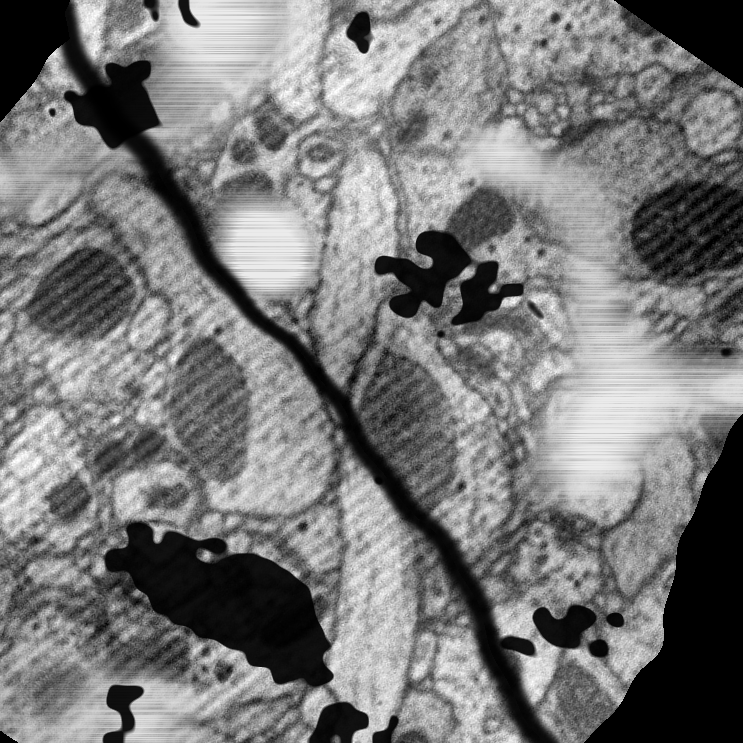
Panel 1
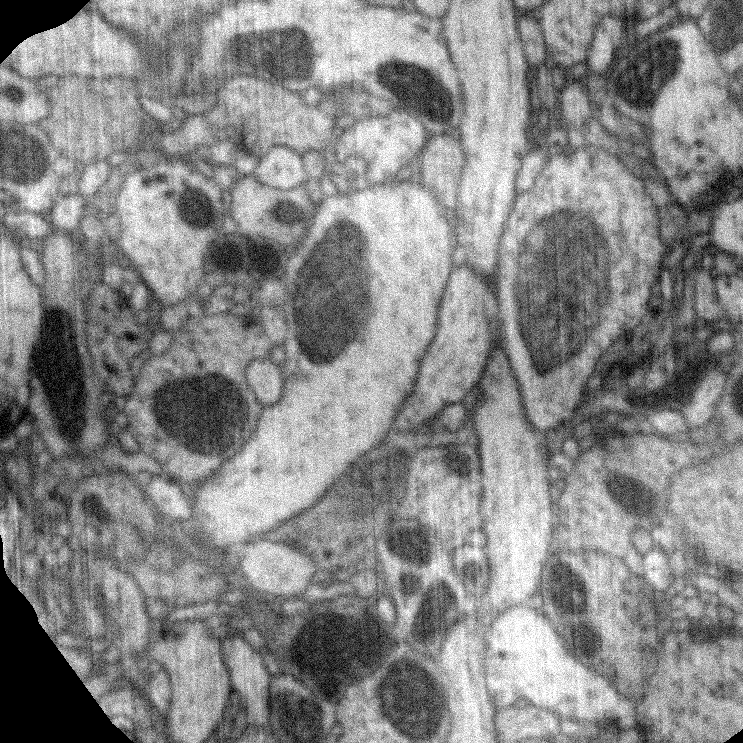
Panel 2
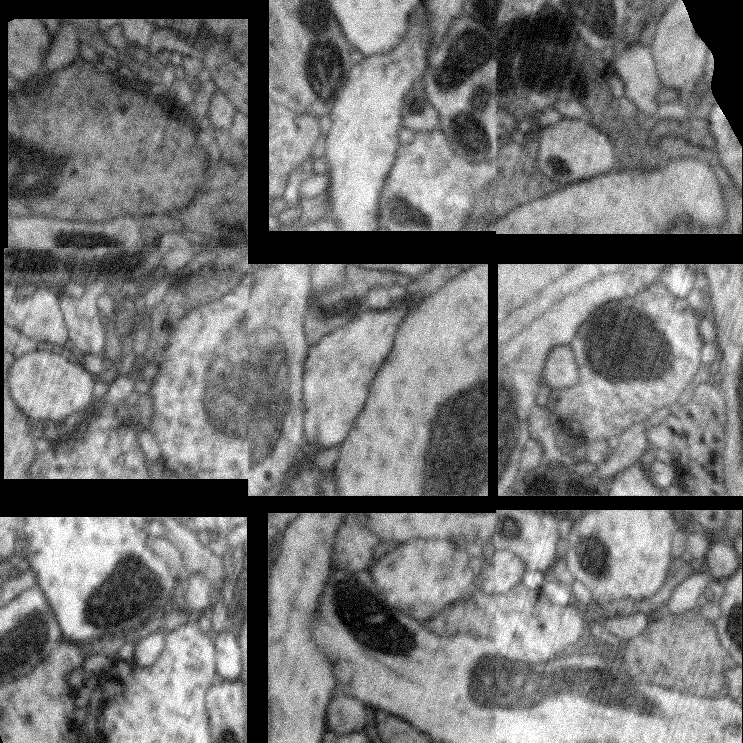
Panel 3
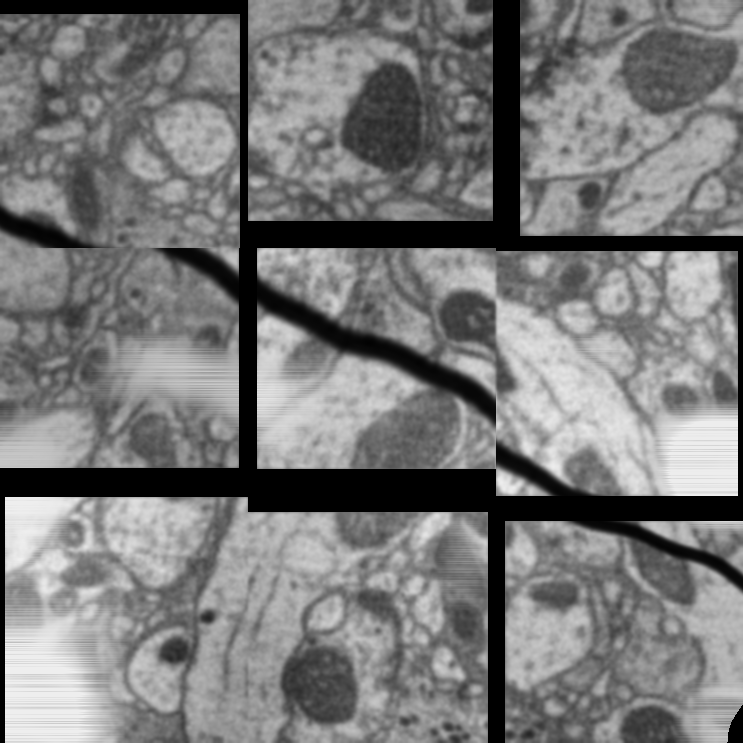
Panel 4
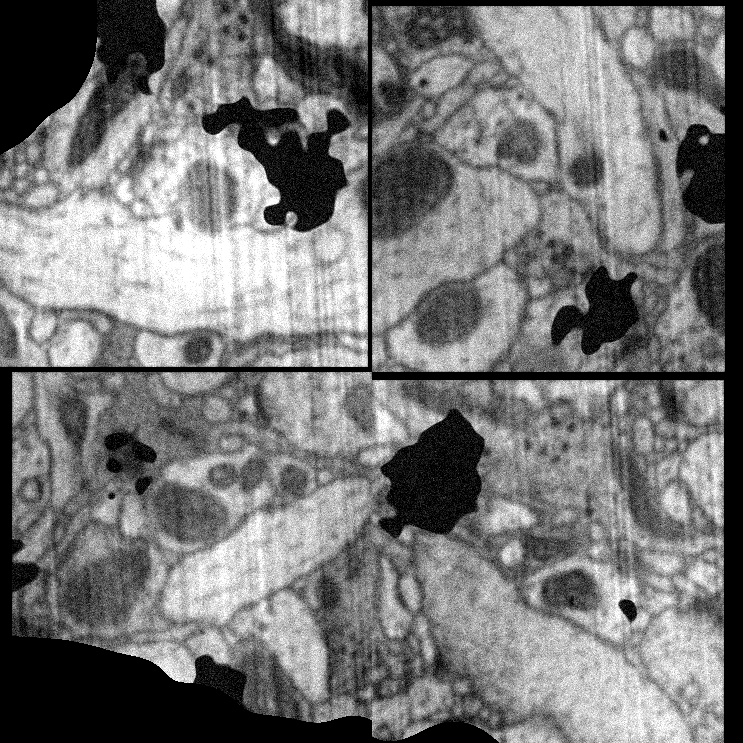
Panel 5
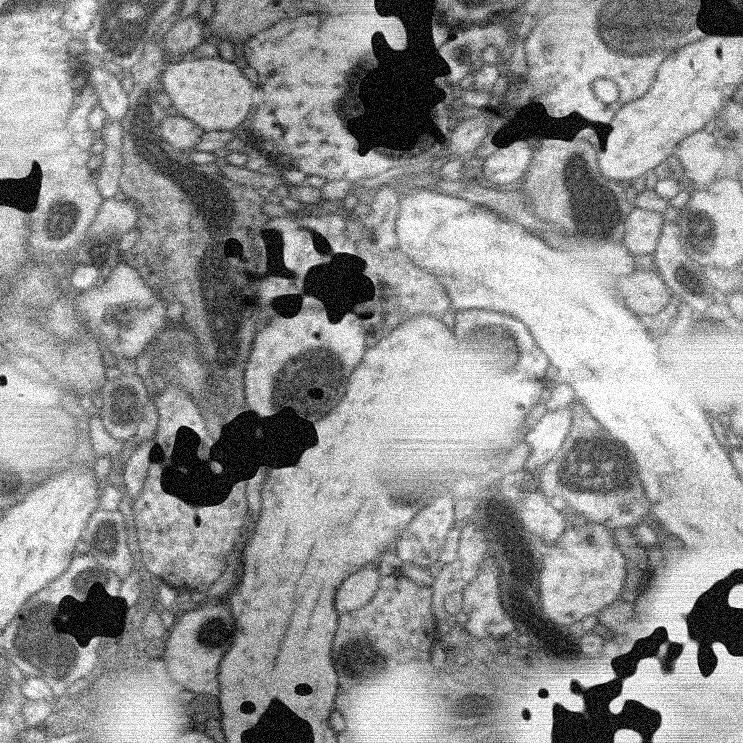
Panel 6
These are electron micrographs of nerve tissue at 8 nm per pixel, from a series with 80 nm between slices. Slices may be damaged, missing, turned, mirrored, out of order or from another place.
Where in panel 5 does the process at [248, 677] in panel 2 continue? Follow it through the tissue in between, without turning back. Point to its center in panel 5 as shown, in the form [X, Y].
[73, 347]

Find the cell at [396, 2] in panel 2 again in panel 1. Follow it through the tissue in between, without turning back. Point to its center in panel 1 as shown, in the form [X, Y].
[254, 718]

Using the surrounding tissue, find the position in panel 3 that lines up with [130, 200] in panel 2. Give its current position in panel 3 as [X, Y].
[654, 567]

